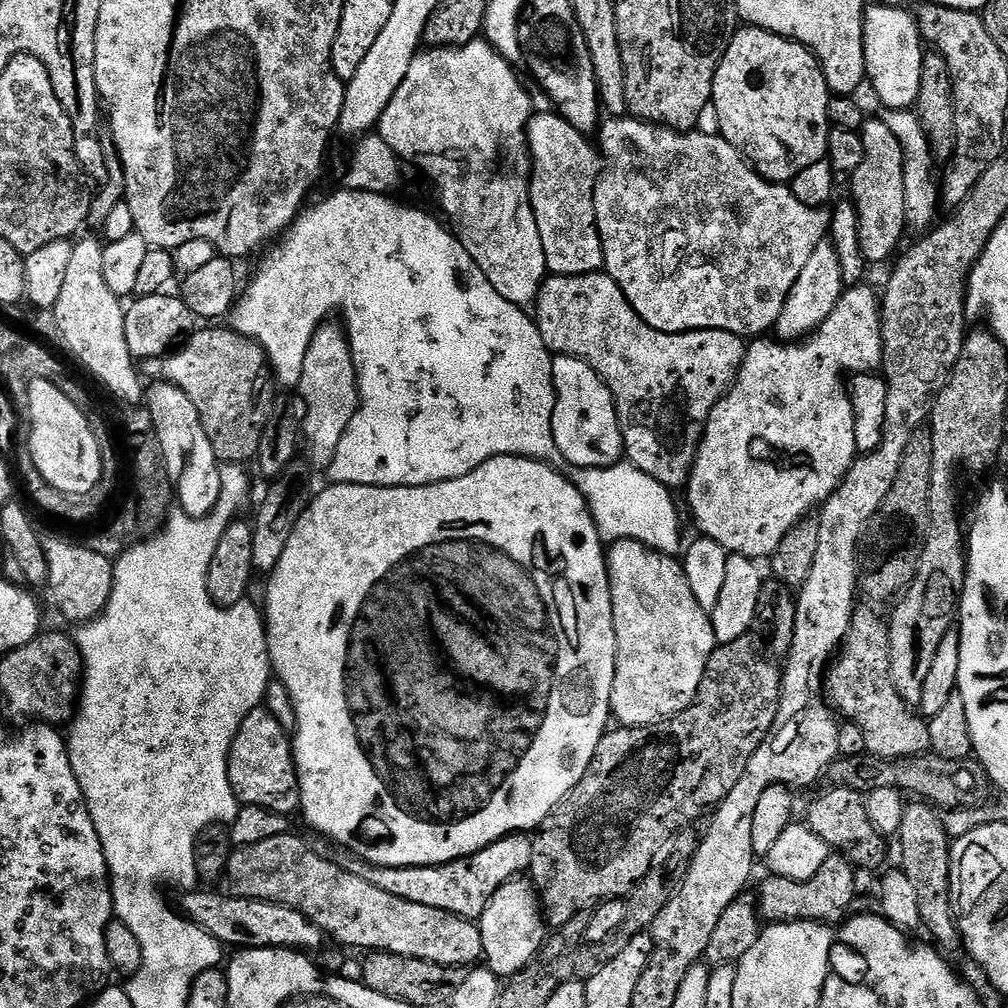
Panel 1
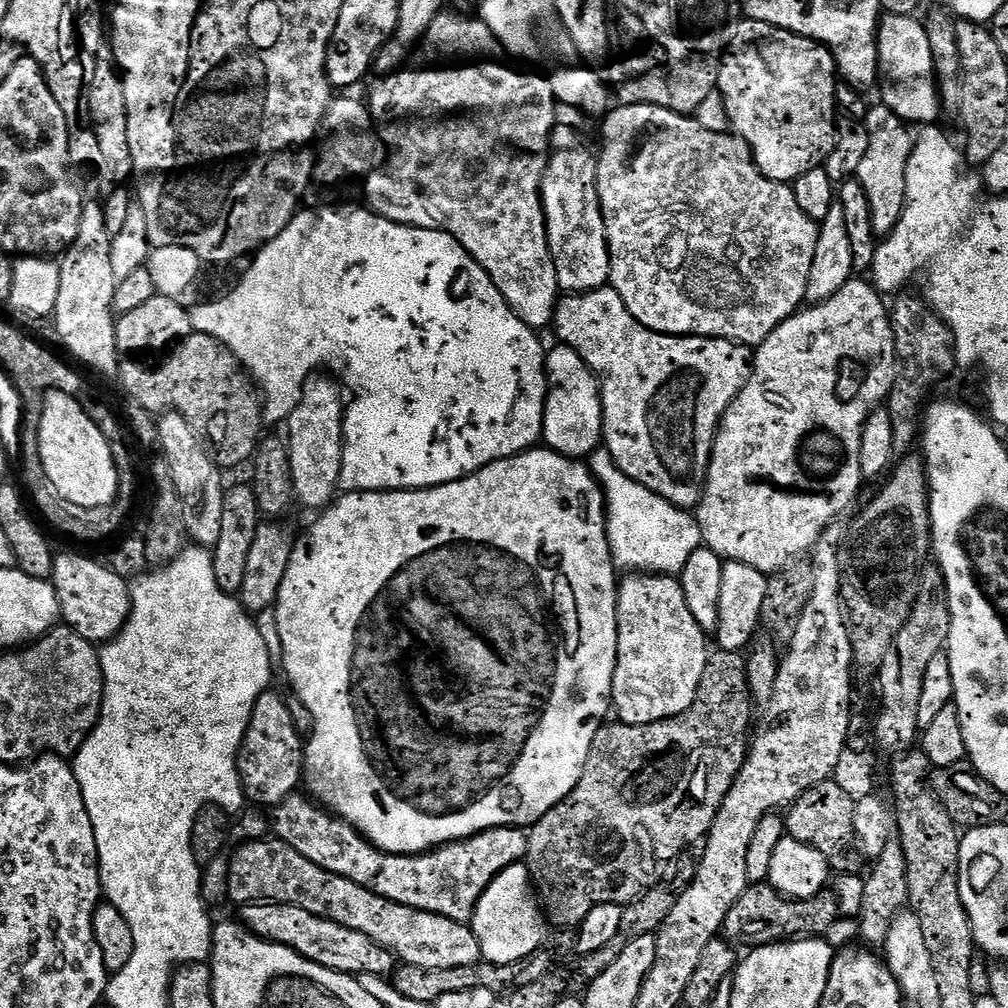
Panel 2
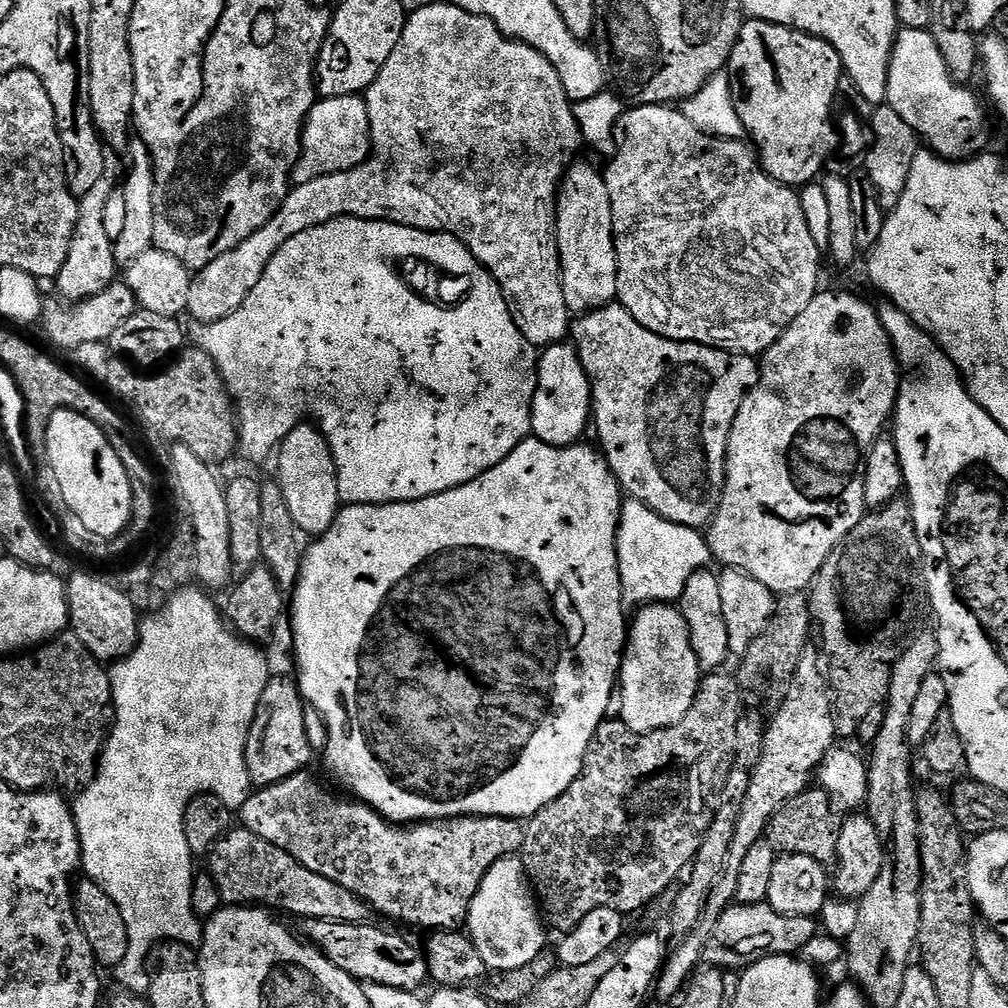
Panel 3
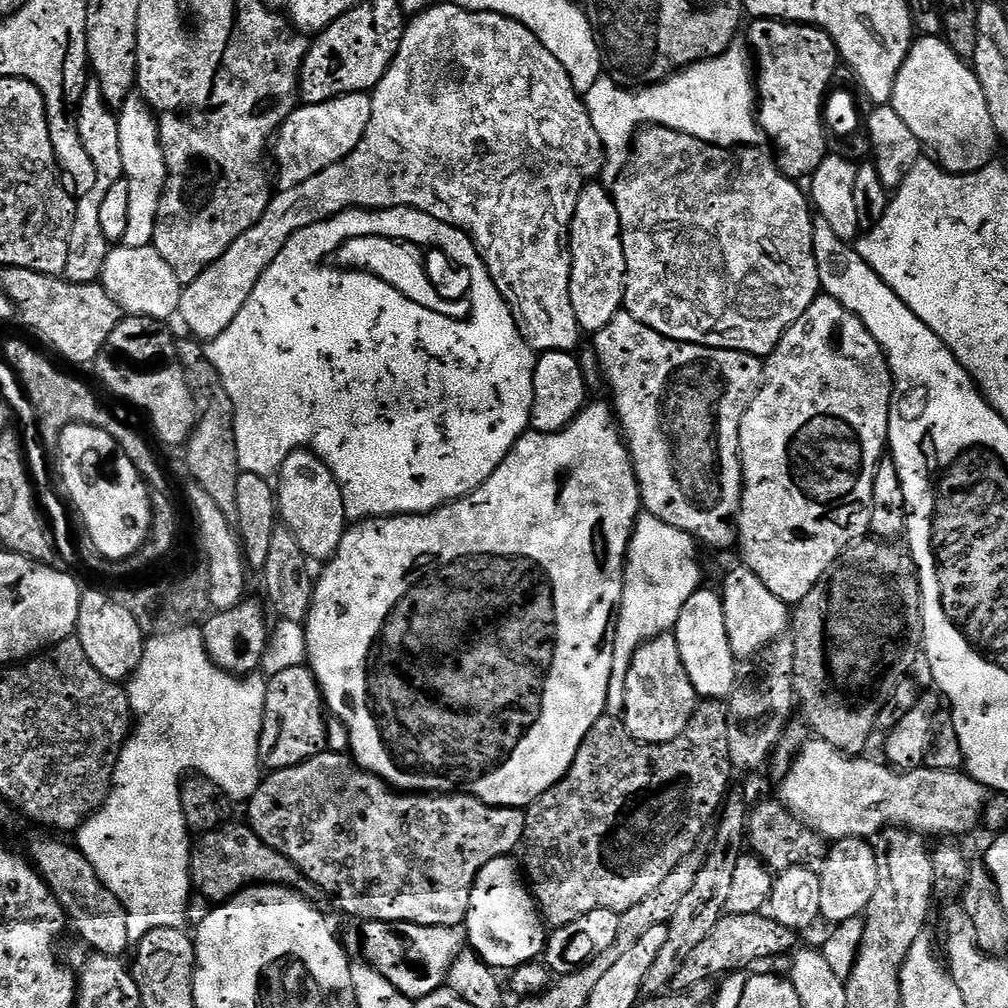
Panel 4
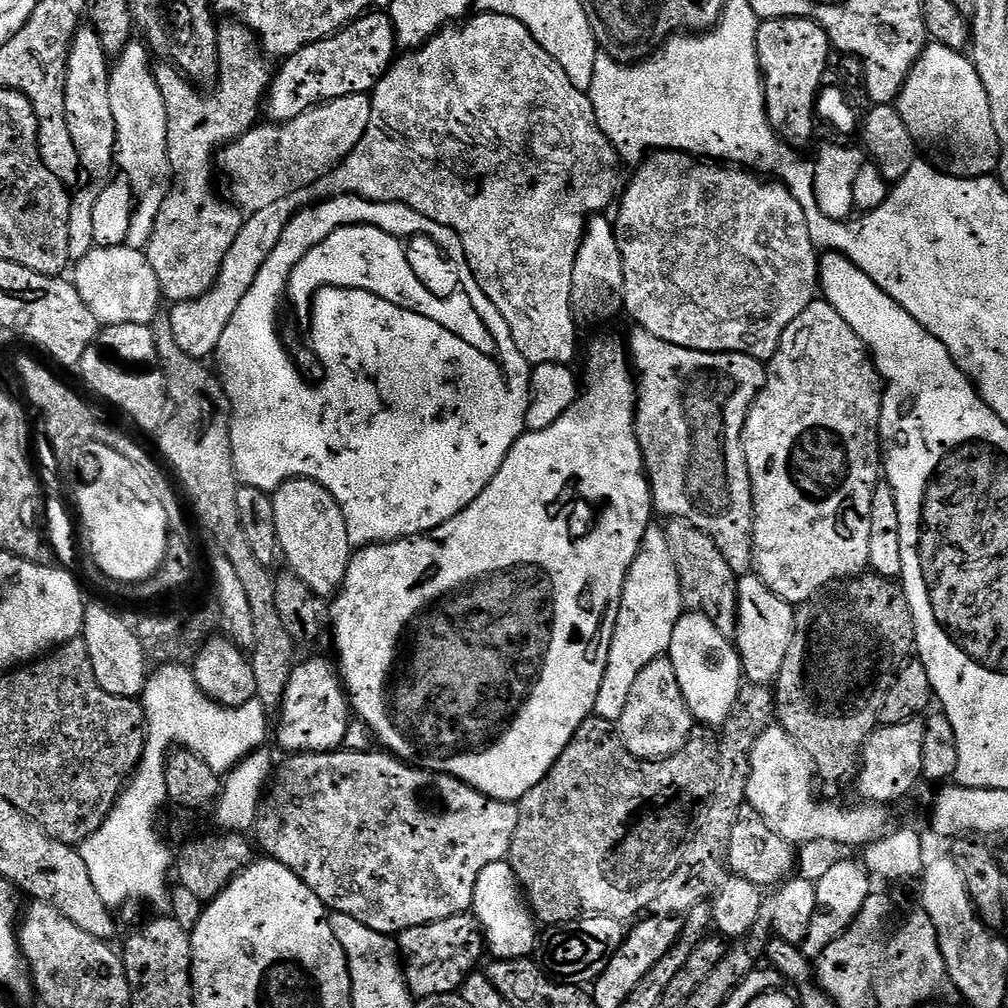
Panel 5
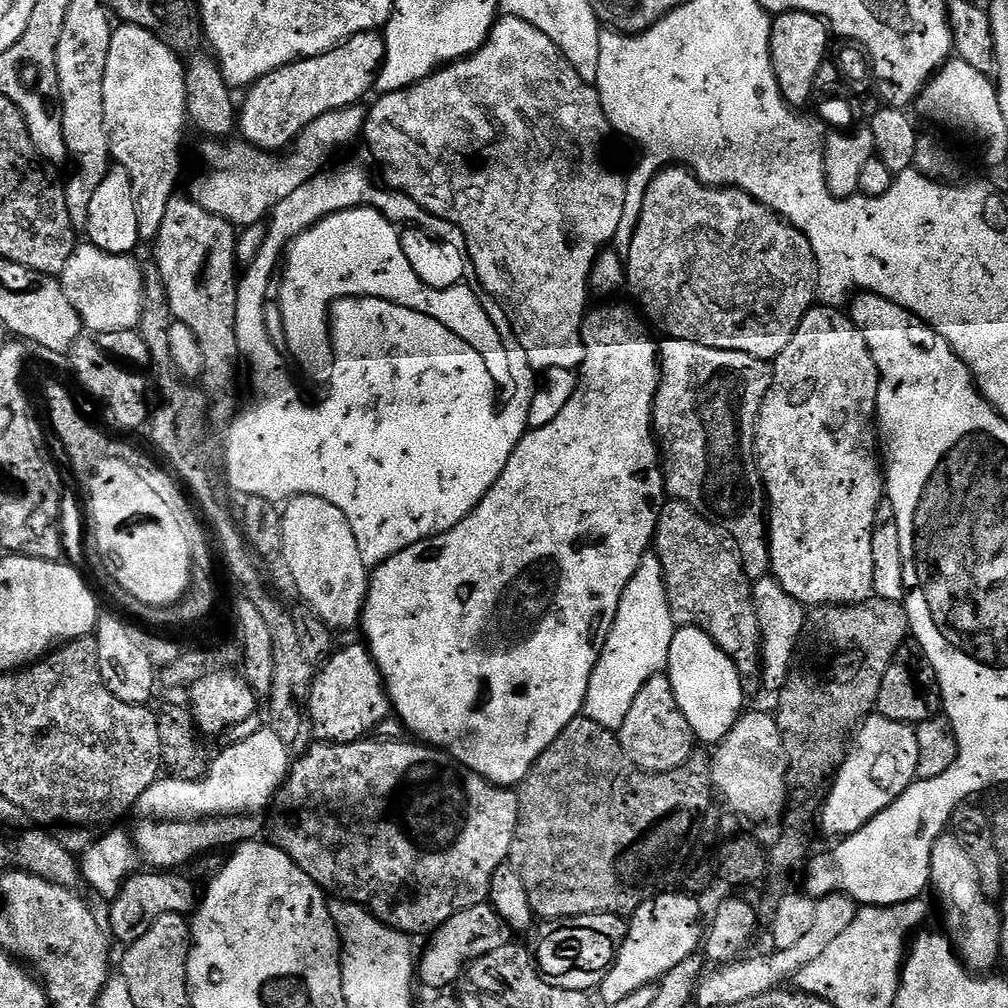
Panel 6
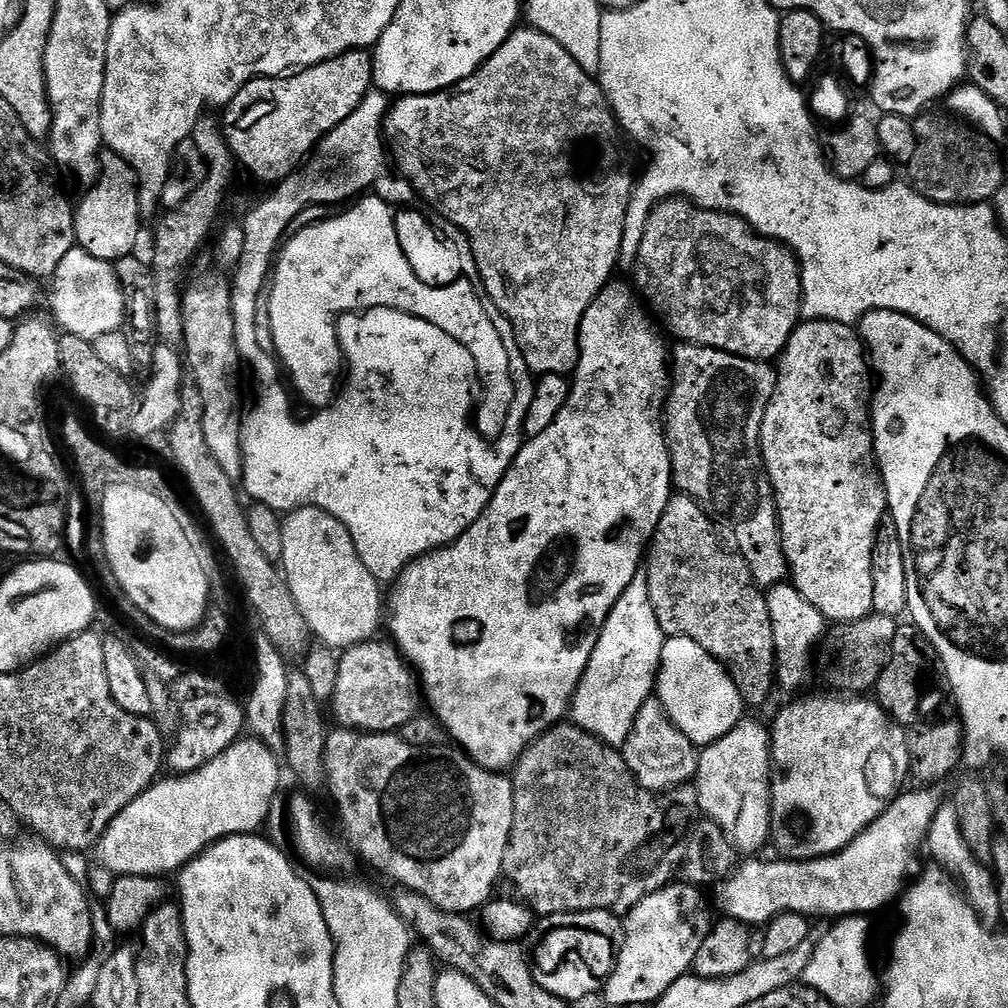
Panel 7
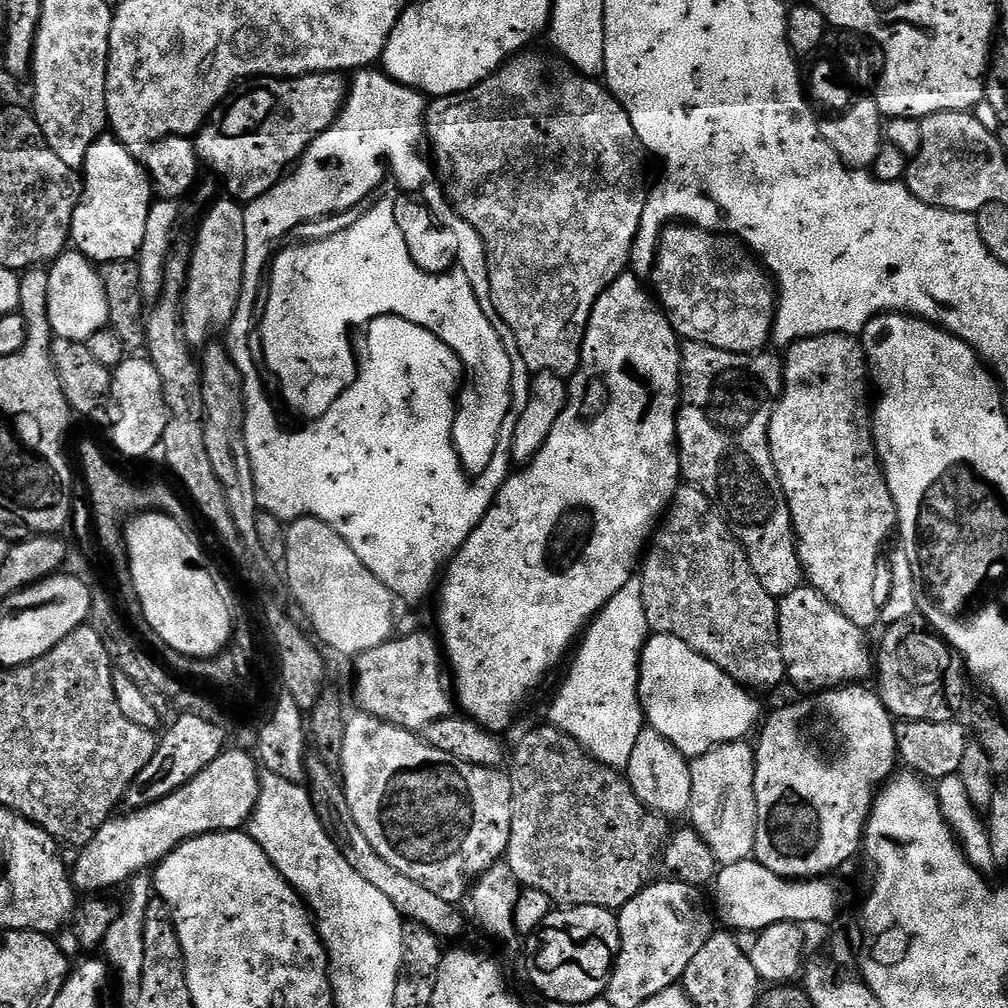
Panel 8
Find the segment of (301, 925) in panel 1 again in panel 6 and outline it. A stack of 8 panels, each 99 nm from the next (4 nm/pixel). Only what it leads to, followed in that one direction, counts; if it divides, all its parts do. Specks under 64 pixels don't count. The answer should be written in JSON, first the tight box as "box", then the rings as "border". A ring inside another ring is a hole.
{"box":[418,902,510,988],"border":[[[485,902],[478,906],[470,906],[454,918],[440,925],[431,933],[428,949],[424,957],[418,960],[418,980],[428,988],[448,988],[456,979],[461,979],[468,965],[486,954],[494,954],[494,950],[502,950],[502,946],[510,943],[508,923],[496,913],[491,903]]]}

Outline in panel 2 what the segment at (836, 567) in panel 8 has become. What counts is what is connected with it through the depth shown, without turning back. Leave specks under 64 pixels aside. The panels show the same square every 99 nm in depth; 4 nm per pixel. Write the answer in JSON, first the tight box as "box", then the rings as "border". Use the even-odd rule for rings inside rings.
{"box":[694,278,898,574],"border":[[[853,278],[825,304],[805,307],[786,322],[779,324],[755,349],[752,357],[752,376],[746,382],[744,389],[734,398],[724,417],[720,419],[720,428],[716,432],[716,441],[712,447],[712,457],[708,467],[708,480],[704,483],[704,497],[694,509],[696,521],[700,524],[700,539],[703,547],[714,550],[714,554],[718,554],[721,560],[742,562],[746,566],[754,566],[754,570],[765,574],[782,572],[793,562],[807,557],[819,543],[820,536],[828,528],[833,527],[839,521],[836,519],[855,502],[856,495],[860,492],[860,484],[862,485],[864,480],[861,461],[864,421],[867,420],[869,412],[881,407],[887,401],[892,387],[896,385],[898,375],[892,318],[889,305],[887,303],[884,305],[884,300],[885,297],[877,292],[867,279]],[[849,362],[855,362],[861,369],[865,368],[862,372],[864,385],[857,399],[845,402],[836,393],[836,387],[841,366]]]}

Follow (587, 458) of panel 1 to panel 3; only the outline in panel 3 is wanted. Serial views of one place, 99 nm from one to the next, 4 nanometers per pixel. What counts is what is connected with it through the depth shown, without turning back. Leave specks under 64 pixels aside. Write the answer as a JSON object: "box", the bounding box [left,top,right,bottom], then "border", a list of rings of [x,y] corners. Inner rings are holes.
{"box":[531,343,592,448],"border":[[[571,343],[547,345],[539,353],[536,365],[536,389],[534,390],[534,402],[532,403],[532,430],[531,435],[535,439],[546,442],[555,448],[567,448],[569,444],[575,444],[581,439],[584,431],[589,431],[590,417],[592,416],[592,381],[588,379],[586,370],[578,358],[575,347]]]}

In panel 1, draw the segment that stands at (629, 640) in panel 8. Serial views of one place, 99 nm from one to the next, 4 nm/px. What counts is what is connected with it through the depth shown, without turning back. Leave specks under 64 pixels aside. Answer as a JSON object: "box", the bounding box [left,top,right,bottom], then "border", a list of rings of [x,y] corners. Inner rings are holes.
{"box":[570,462,680,556],"border":[[[621,462],[609,468],[572,468],[570,479],[573,486],[586,498],[590,514],[596,523],[596,529],[605,545],[617,544],[619,540],[636,540],[655,552],[663,552],[665,556],[676,556],[680,548],[680,512],[676,509],[673,489],[662,486],[650,474],[642,474],[632,464]]]}

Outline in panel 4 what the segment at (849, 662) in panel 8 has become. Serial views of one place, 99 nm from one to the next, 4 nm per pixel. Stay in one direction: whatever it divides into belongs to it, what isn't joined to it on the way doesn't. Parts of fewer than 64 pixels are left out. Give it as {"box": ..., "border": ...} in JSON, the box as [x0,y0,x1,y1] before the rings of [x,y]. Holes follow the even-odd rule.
{"box":[722,566,789,662],"border":[[[737,566],[725,574],[722,599],[726,618],[726,638],[730,638],[730,650],[737,662],[751,661],[760,655],[767,644],[773,644],[789,631],[789,605],[770,594],[770,590],[766,590],[766,582],[762,582],[762,578],[758,578],[758,574],[754,574],[749,568]]]}

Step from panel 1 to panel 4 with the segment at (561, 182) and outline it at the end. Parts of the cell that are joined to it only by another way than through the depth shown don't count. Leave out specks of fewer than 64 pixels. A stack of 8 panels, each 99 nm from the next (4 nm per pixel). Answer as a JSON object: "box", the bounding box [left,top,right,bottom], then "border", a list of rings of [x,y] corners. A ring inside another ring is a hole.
{"box":[570,182,626,334],"border":[[[600,182],[588,184],[578,198],[578,206],[572,215],[572,230],[570,233],[572,250],[572,269],[570,270],[570,306],[574,306],[574,318],[578,318],[581,333],[595,334],[602,326],[610,323],[624,307],[624,287],[626,287],[626,254],[620,237],[620,219],[612,193]]]}

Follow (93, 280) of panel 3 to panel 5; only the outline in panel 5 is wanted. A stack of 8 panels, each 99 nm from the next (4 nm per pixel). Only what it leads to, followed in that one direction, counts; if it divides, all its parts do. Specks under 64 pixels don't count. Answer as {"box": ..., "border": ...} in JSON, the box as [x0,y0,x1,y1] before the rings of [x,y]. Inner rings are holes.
{"box":[66,26,116,262],"border":[[[81,26],[72,39],[70,58],[68,59],[66,126],[70,126],[74,146],[78,146],[81,165],[87,171],[89,168],[96,177],[93,178],[92,184],[86,185],[87,183],[85,183],[79,189],[81,192],[72,196],[70,254],[68,255],[69,261],[72,262],[85,258],[86,254],[90,254],[92,249],[96,247],[94,240],[94,202],[98,202],[100,189],[104,187],[105,177],[109,175],[108,167],[111,169],[116,159],[116,127],[114,126],[114,109],[110,107],[109,71],[110,57],[105,52],[98,34],[90,26]]]}

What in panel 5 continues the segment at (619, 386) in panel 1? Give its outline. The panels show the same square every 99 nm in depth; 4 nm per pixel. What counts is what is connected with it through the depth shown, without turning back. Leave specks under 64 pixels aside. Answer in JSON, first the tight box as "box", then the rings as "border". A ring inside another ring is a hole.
{"box":[626,327,766,578],"border":[[[633,327],[633,332],[626,336],[626,347],[630,353],[630,363],[636,381],[636,437],[644,452],[644,466],[648,474],[648,484],[652,488],[652,502],[657,513],[664,518],[685,520],[698,530],[710,534],[714,538],[714,546],[722,550],[726,562],[730,562],[730,570],[734,570],[737,578],[749,575],[754,568],[754,502],[752,501],[752,483],[750,482],[750,466],[746,466],[746,450],[742,446],[742,434],[746,426],[746,418],[750,414],[756,395],[764,389],[766,368],[753,356],[741,352],[699,352],[682,346],[674,346],[662,338],[654,338],[644,328]]]}

